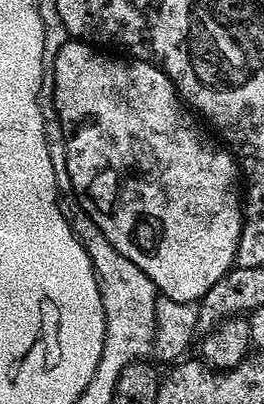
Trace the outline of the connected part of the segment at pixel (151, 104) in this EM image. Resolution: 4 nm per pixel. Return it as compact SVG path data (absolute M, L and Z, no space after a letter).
M70 38L64 46L60 46L54 59L54 115L58 117L66 135L68 178L72 182L79 204L90 215L92 222L100 226L104 238L108 238L108 242L116 246L118 255L132 258L132 262L140 266L140 270L144 270L148 278L152 278L155 288L163 297L175 300L177 303L198 302L236 264L238 239L242 233L244 219L244 196L240 191L239 161L225 147L217 143L210 144L209 138L206 137L207 129L203 127L199 117L193 111L184 107L178 89L157 64L141 58L117 60L114 56L105 56L104 53L97 52L94 46L93 43Z

